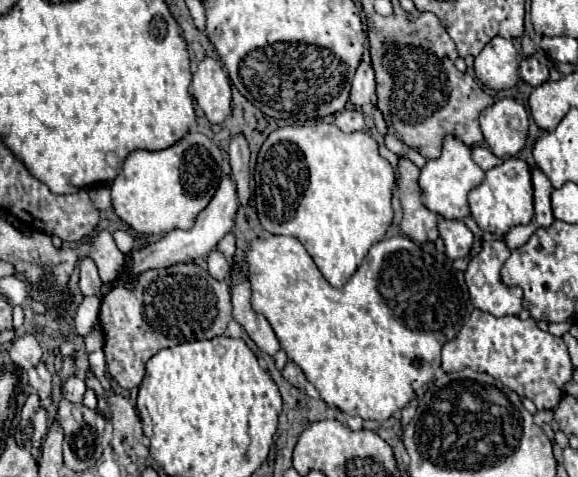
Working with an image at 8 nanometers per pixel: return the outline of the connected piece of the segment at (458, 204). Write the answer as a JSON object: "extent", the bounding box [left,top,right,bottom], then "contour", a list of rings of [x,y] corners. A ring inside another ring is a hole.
{"extent":[420,134,484,220],"contour":[[[446,134],[442,140],[442,154],[436,160],[428,160],[420,172],[422,202],[428,210],[440,214],[446,220],[460,220],[470,216],[466,196],[484,180],[484,170],[472,160],[472,150],[454,134]]]}

